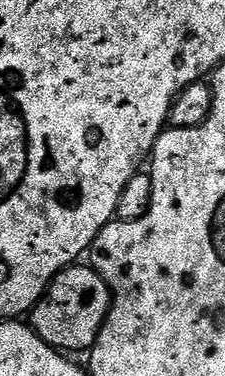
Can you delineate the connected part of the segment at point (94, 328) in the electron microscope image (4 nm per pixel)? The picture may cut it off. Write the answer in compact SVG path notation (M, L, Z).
M72 265L67 267L59 275L55 276L51 286L47 288L43 298L31 308L29 312L29 325L42 337L50 347L64 353L75 353L71 351L90 352L94 347L97 337L101 333L103 323L107 320L107 314L111 312L111 288L107 282L96 273L94 266L79 267L83 265Z

